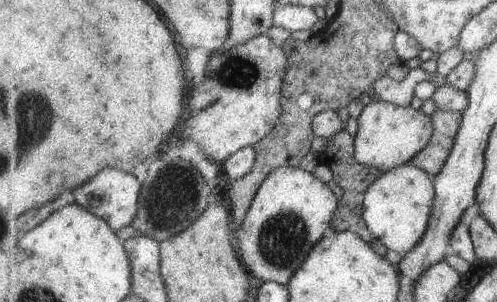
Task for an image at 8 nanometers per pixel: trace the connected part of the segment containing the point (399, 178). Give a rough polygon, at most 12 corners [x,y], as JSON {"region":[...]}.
{"region":[[410,162],[365,193],[363,219],[403,257],[427,232],[434,176]]}

